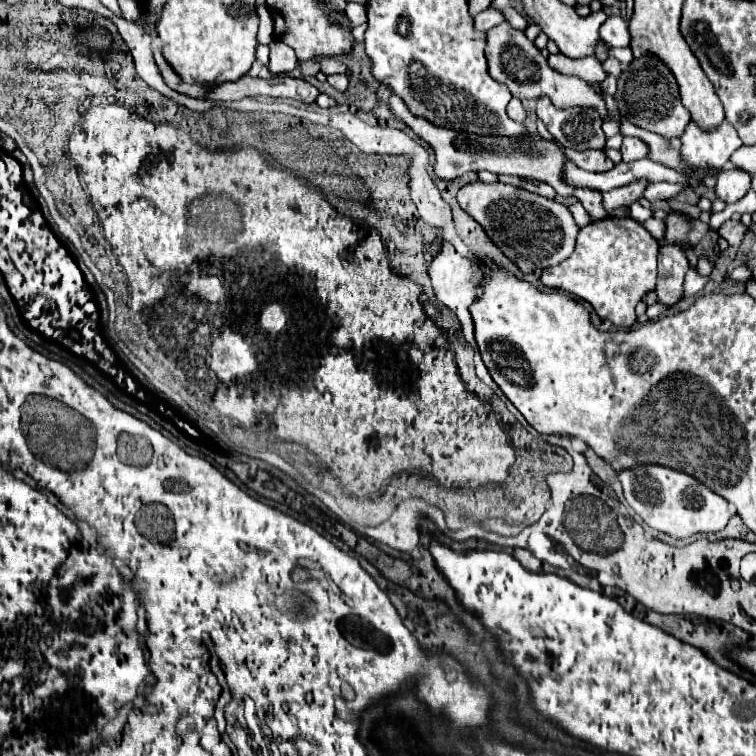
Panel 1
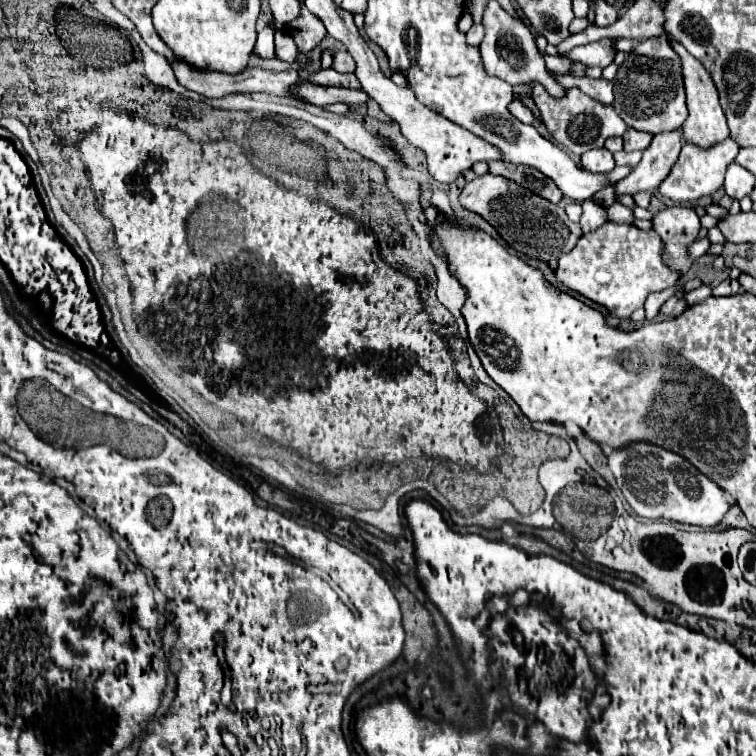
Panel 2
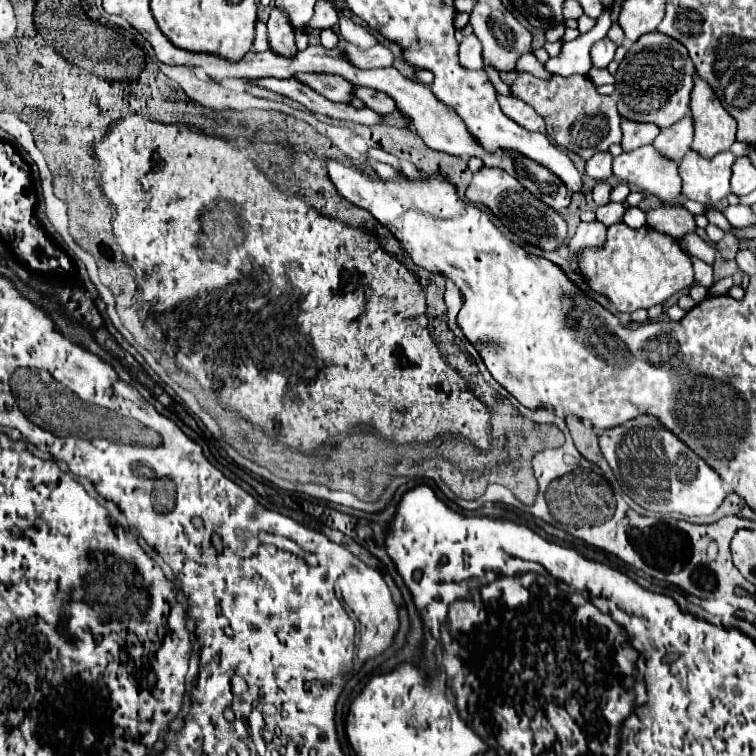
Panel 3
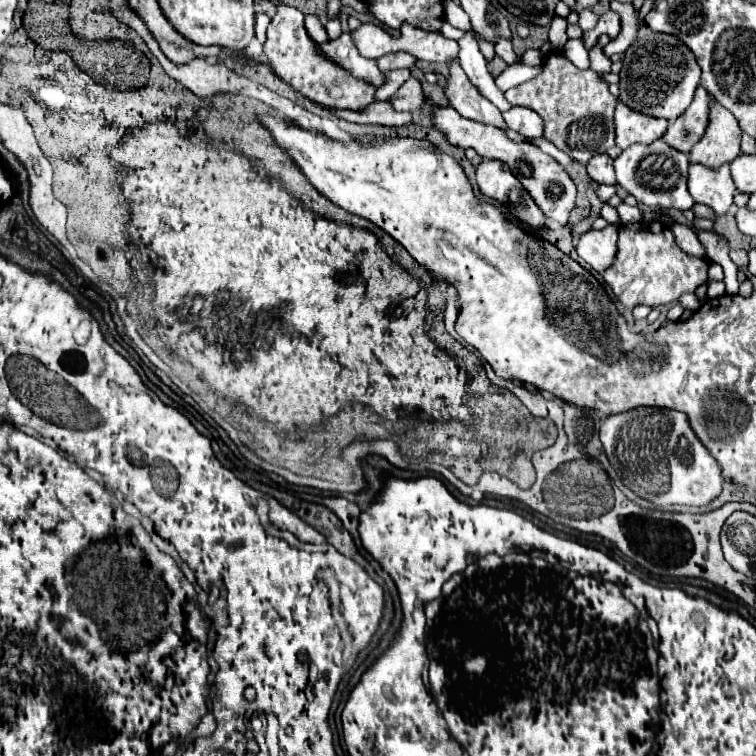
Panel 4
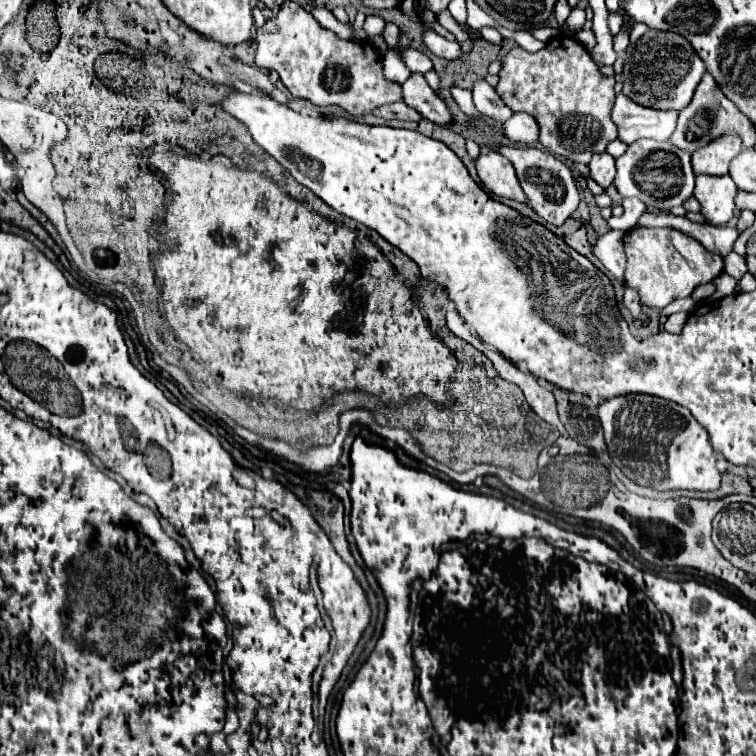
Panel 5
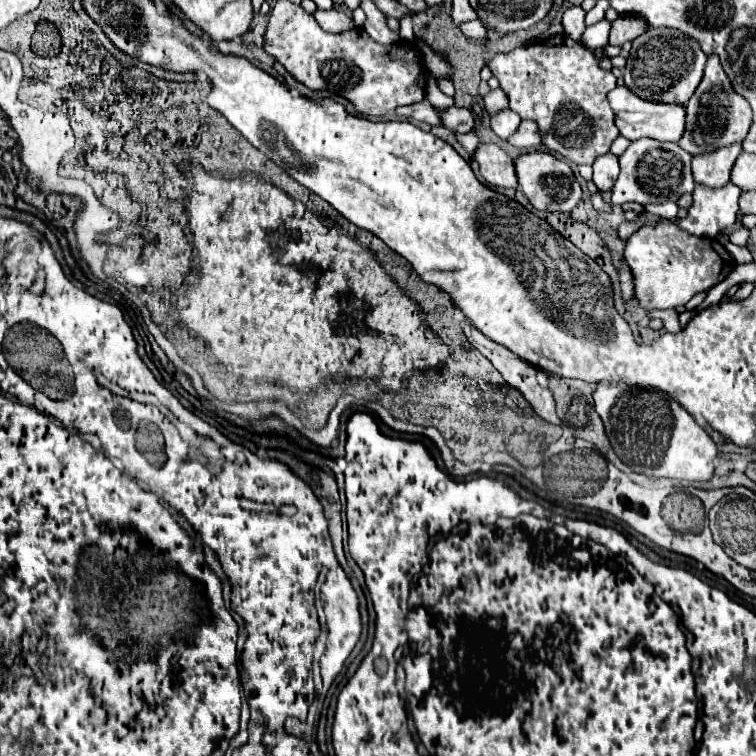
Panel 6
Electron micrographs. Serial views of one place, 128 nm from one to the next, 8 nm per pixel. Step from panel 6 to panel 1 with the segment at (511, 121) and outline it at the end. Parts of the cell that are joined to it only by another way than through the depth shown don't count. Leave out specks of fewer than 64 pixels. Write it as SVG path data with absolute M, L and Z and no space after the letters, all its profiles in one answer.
M486 8L484 12L480 12L476 18L474 18L474 28L478 32L488 32L490 28L494 28L496 24L504 22L504 16L500 10L494 10L494 8Z

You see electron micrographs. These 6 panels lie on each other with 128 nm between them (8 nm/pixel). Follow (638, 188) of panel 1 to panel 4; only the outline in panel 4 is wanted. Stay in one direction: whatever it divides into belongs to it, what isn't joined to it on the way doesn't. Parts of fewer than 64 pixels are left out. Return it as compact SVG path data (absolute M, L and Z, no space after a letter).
M698 86L692 104L688 106L688 110L680 118L670 122L670 126L664 134L664 140L672 148L688 154L708 128L712 102L714 102L714 98L710 96L710 92L704 86Z

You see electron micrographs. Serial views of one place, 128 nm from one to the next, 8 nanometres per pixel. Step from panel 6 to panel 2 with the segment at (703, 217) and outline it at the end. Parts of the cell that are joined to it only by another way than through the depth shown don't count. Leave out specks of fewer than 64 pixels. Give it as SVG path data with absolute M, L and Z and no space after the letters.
M724 140L712 148L696 148L692 144L684 144L678 162L674 164L668 178L658 186L660 194L674 202L696 202L702 196L712 196L724 184L724 174L728 164L734 162L740 146L734 140Z

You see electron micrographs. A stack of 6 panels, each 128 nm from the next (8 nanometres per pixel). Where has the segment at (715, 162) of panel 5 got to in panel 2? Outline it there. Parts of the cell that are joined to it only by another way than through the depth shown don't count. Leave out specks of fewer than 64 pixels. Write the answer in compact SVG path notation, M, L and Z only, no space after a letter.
M672 40L672 46L676 48L676 52L682 58L682 72L684 72L684 84L686 84L686 102L688 102L688 112L690 112L684 126L682 126L684 140L688 144L694 144L694 146L700 146L700 148L710 148L714 144L720 144L722 140L726 140L730 136L730 130L728 130L726 116L724 116L724 112L720 108L720 102L718 102L716 86L714 86L712 78L708 76L708 72L704 70L704 66L694 56L690 56L674 40Z

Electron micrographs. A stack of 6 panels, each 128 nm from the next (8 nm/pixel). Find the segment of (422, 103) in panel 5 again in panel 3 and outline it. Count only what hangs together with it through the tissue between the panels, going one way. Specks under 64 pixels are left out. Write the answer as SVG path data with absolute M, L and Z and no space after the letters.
M354 86L354 88L356 88L356 96L362 98L364 104L368 108L372 108L374 112L378 112L378 114L390 114L390 112L396 110L396 102L388 94L372 90L372 88L358 88L358 86Z

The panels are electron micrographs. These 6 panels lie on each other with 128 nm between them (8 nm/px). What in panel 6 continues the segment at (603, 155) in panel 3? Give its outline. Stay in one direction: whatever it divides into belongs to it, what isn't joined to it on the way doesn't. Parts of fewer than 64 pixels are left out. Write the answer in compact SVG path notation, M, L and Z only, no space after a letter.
M604 154L596 158L592 180L600 192L610 192L614 188L614 182L618 180L618 174L620 174L620 168L618 168L618 158L614 154Z

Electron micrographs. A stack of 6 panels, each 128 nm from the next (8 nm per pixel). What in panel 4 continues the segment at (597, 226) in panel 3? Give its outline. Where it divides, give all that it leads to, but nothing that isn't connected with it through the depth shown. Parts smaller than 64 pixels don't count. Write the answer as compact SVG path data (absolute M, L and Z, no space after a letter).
M608 226L604 230L590 230L578 240L576 252L594 270L604 272L612 266L612 262L616 258L616 238L618 238L616 226Z

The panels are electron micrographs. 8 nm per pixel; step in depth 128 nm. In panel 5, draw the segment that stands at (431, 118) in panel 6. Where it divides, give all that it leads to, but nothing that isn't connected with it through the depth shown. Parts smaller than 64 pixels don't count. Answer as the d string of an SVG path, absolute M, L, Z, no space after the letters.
M404 102L386 104L382 110L376 110L376 112L372 112L372 114L374 114L374 116L382 116L382 118L386 118L386 120L390 120L390 118L398 118L398 120L414 120L414 122L424 120L420 112L416 112L414 108L410 108L410 106L404 104Z

